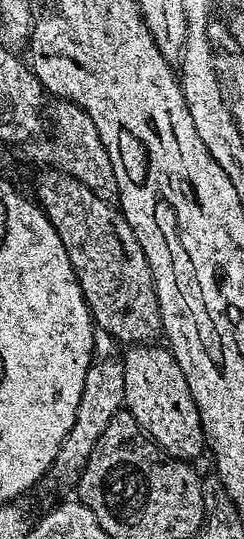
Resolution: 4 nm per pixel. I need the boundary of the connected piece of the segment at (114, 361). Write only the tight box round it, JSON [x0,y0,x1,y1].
[52,358,126,484]

